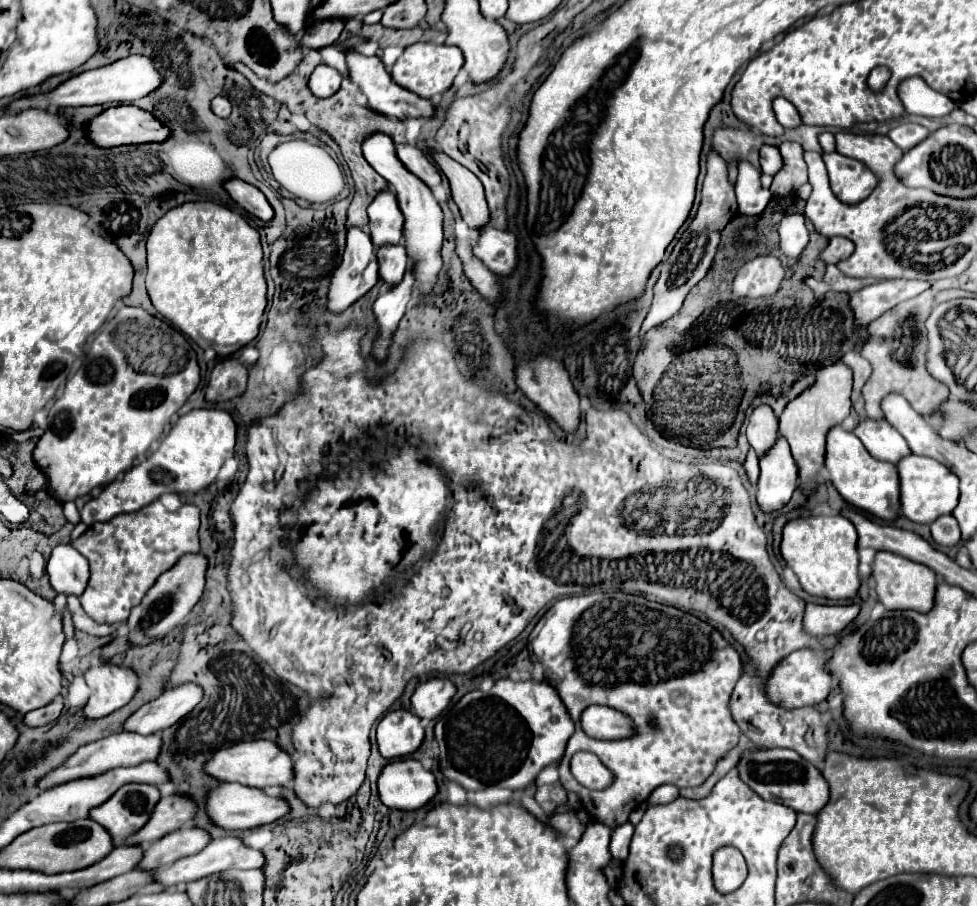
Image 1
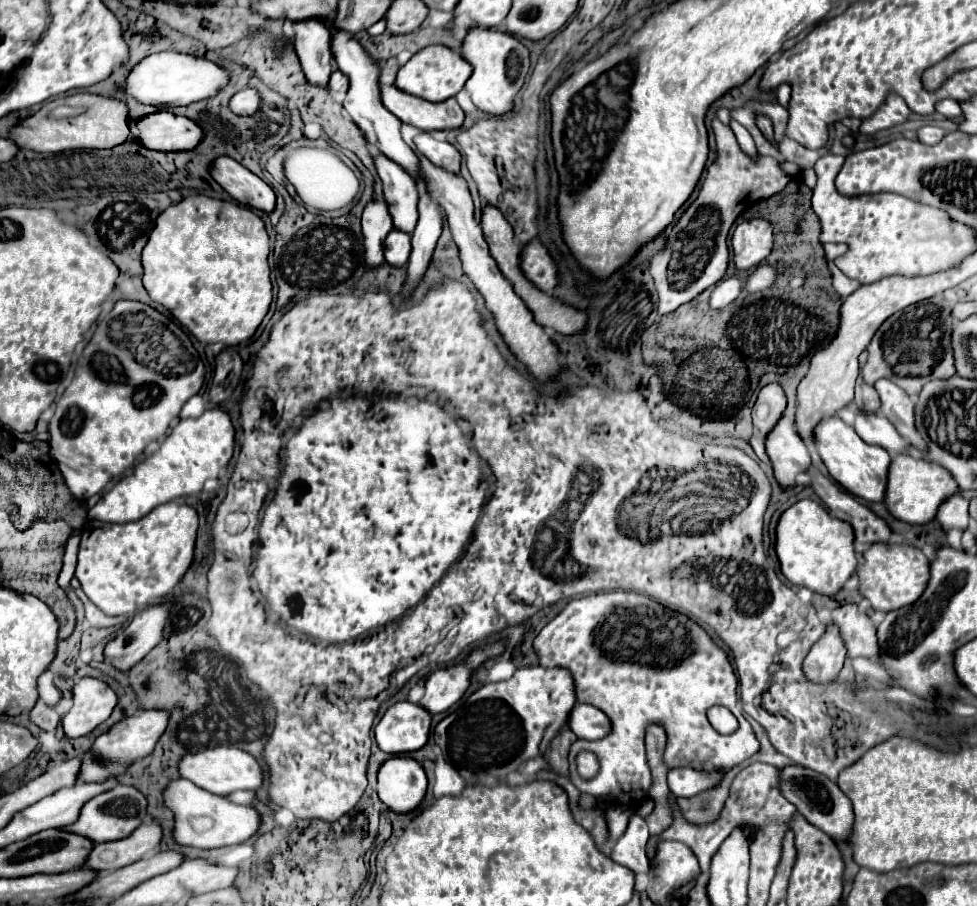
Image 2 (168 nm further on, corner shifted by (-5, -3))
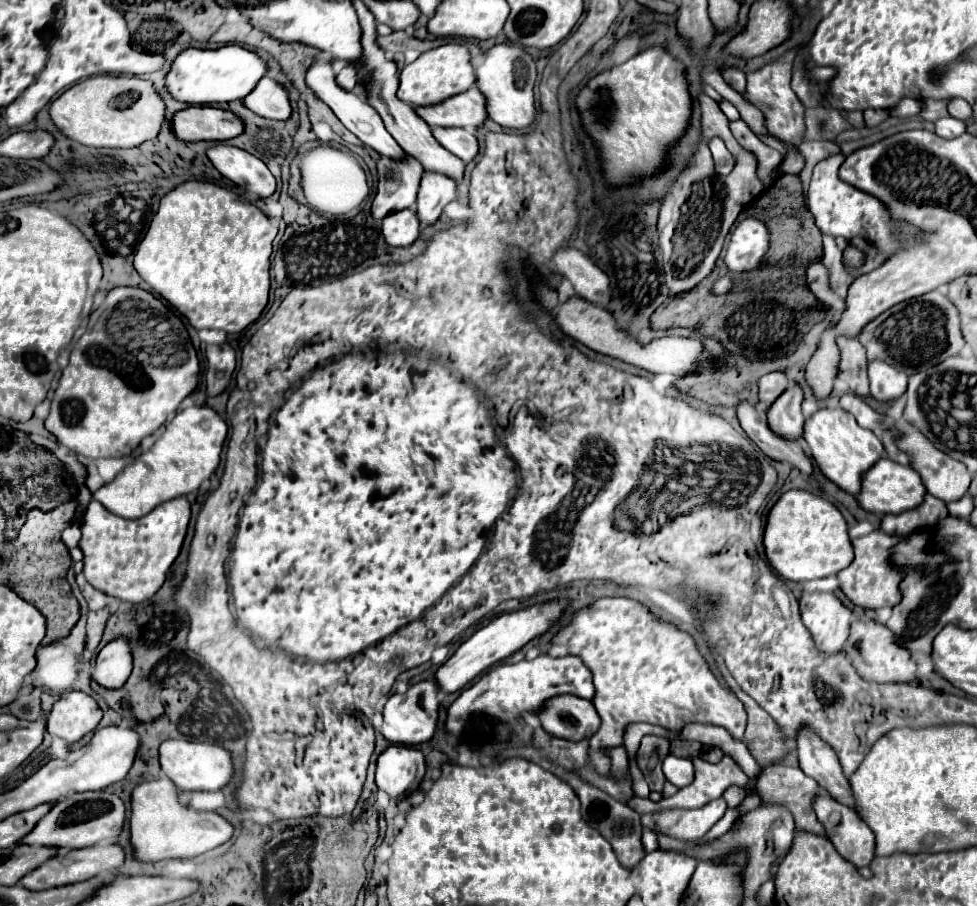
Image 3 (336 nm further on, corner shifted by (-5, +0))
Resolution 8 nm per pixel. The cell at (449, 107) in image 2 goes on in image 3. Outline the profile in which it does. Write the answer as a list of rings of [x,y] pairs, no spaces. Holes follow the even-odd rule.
[[[471,86],[467,92],[457,94],[441,104],[415,108],[423,120],[431,126],[455,126],[465,130],[477,130],[487,120],[485,110],[485,96],[477,86]]]

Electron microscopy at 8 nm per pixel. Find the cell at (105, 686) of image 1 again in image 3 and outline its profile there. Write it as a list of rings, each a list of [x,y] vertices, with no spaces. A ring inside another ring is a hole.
[[[67,692],[51,708],[47,716],[47,732],[73,744],[93,732],[101,716],[103,712],[91,696],[83,692]]]

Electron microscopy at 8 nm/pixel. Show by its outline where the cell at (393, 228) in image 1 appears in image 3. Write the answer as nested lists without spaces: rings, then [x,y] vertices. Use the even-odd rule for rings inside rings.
[[[319,58],[315,60],[315,64],[309,68],[307,72],[307,86],[323,100],[329,104],[329,108],[335,112],[335,116],[343,122],[345,128],[349,128],[365,146],[377,150],[381,156],[403,156],[403,148],[393,140],[393,136],[387,132],[379,112],[375,108],[371,108],[361,96],[357,96],[355,92],[347,92],[343,90],[337,80],[335,80],[335,70],[331,68],[331,64],[327,64],[327,60]]]

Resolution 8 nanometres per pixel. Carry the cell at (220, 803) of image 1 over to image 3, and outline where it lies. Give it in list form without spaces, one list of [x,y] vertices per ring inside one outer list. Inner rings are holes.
[[[161,776],[159,780],[141,782],[131,792],[129,842],[137,862],[159,862],[165,858],[193,858],[217,848],[233,836],[233,826],[215,812],[199,812],[179,802],[175,784]]]

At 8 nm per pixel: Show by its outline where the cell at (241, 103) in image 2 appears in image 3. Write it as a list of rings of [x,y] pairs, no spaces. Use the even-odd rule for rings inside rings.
[[[263,78],[255,92],[251,92],[251,96],[243,98],[245,106],[251,108],[255,114],[263,116],[263,118],[273,118],[273,120],[289,120],[293,108],[289,102],[289,92],[275,80],[271,78]]]

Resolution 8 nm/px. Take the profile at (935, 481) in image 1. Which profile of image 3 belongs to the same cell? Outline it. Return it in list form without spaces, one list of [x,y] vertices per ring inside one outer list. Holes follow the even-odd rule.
[[[877,460],[863,476],[861,476],[861,490],[853,494],[857,504],[873,514],[899,514],[905,510],[911,510],[923,502],[925,488],[919,480],[919,474],[911,466],[895,464],[893,460]]]

